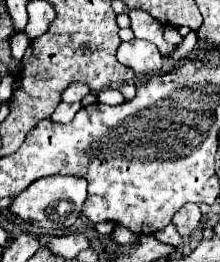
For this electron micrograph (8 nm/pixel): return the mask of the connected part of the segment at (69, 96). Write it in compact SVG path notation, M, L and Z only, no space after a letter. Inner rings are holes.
M76 82L76 84L70 84L64 92L62 92L62 102L80 102L86 94L90 92L90 88L82 82Z

